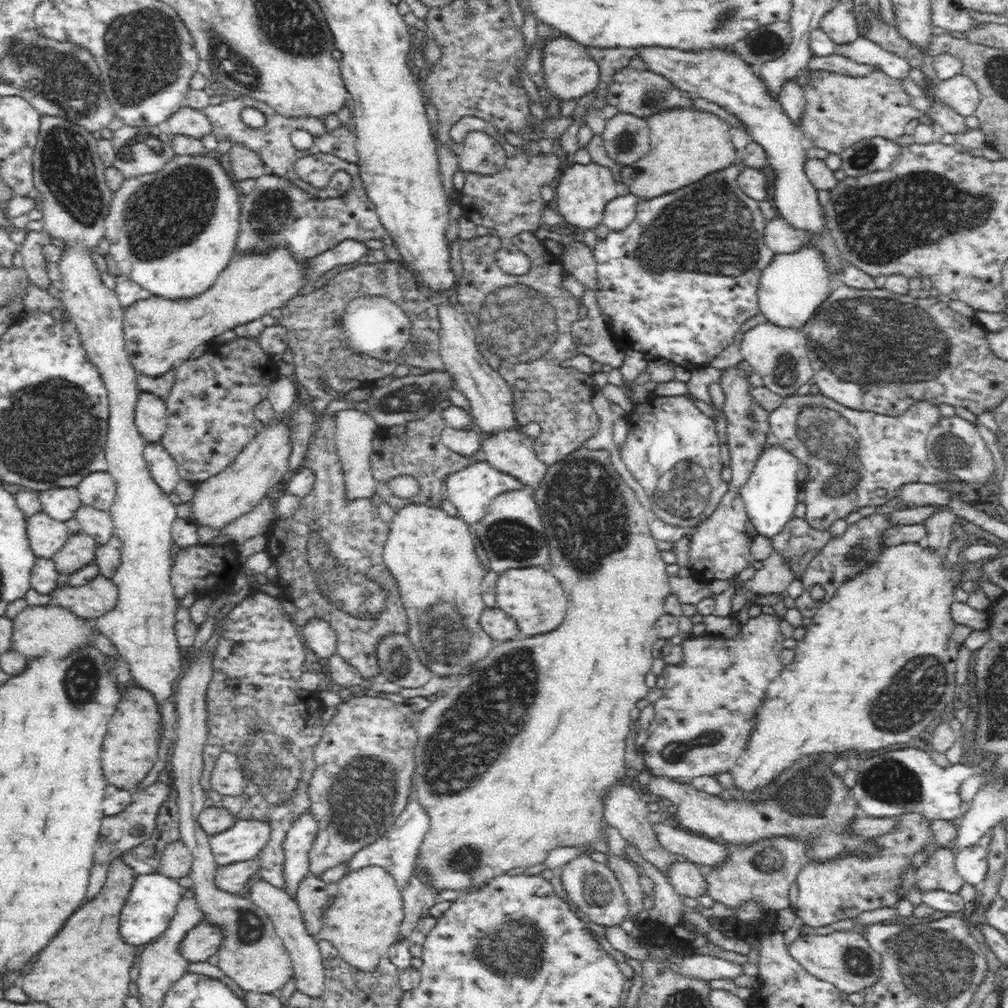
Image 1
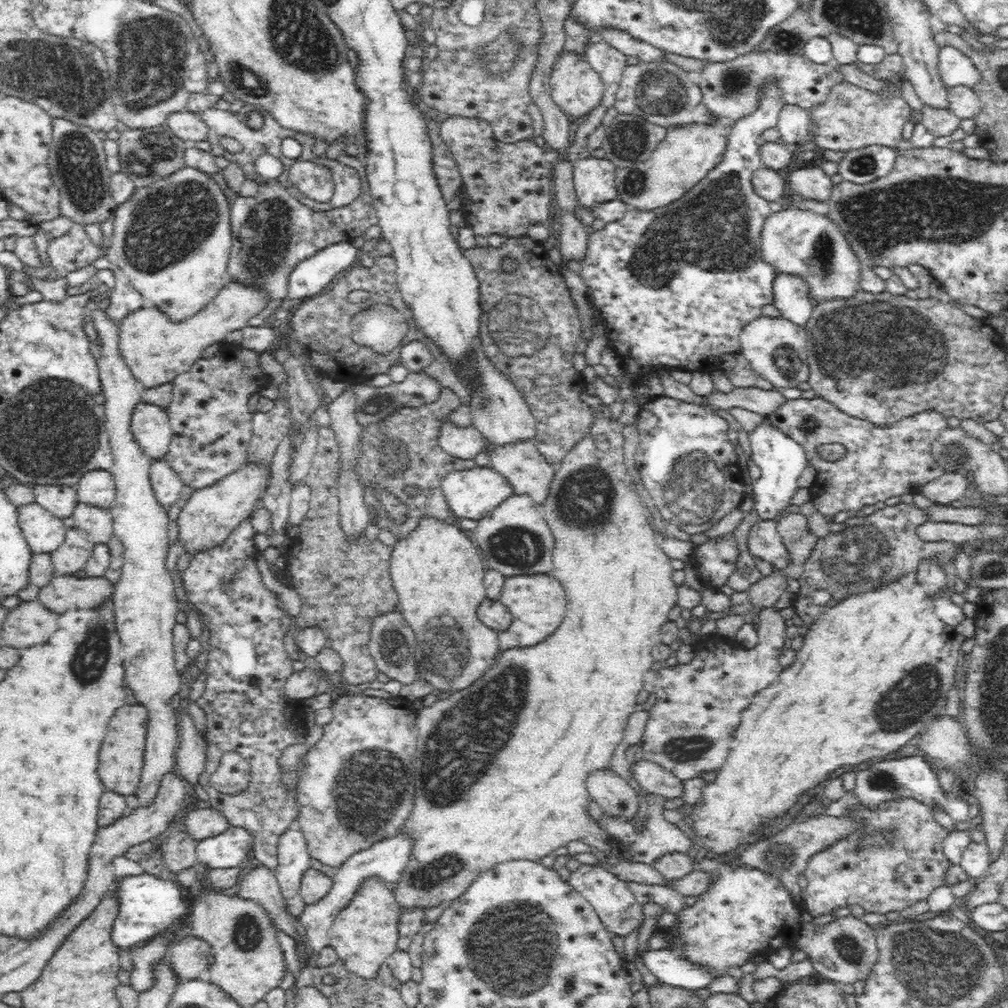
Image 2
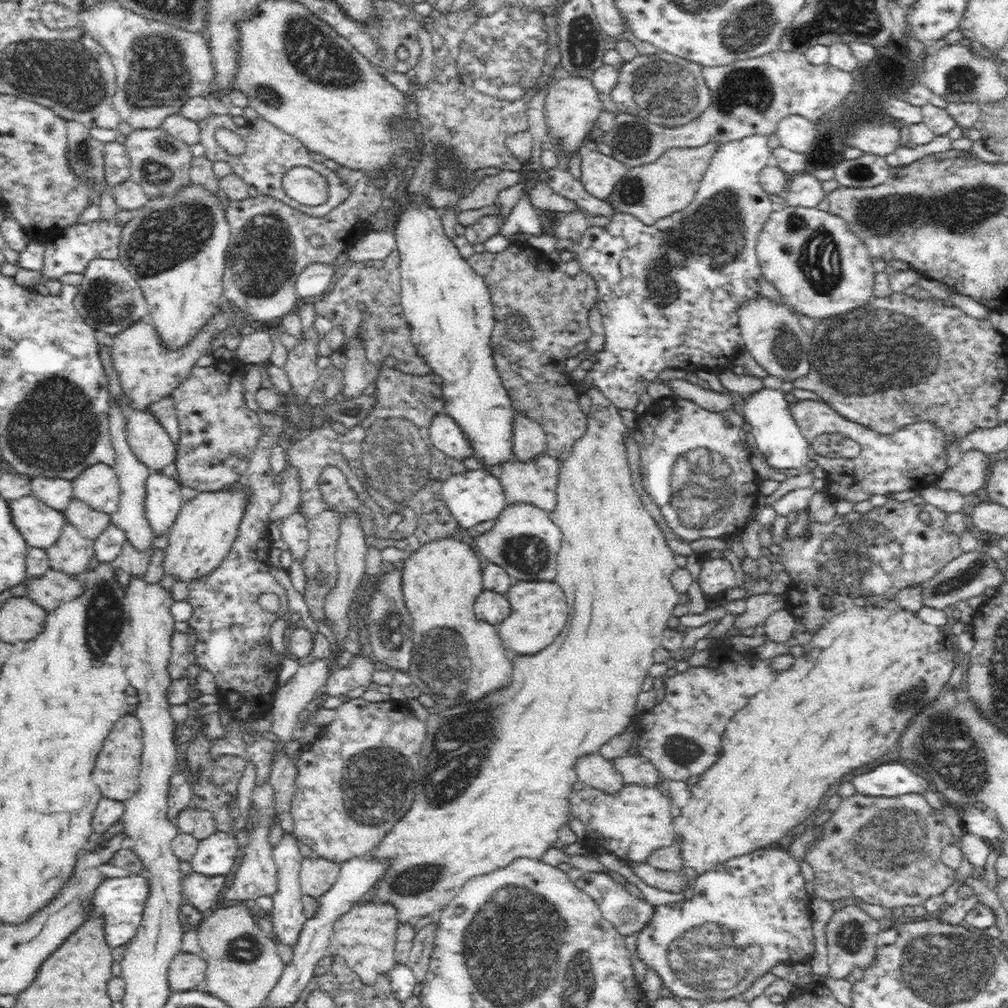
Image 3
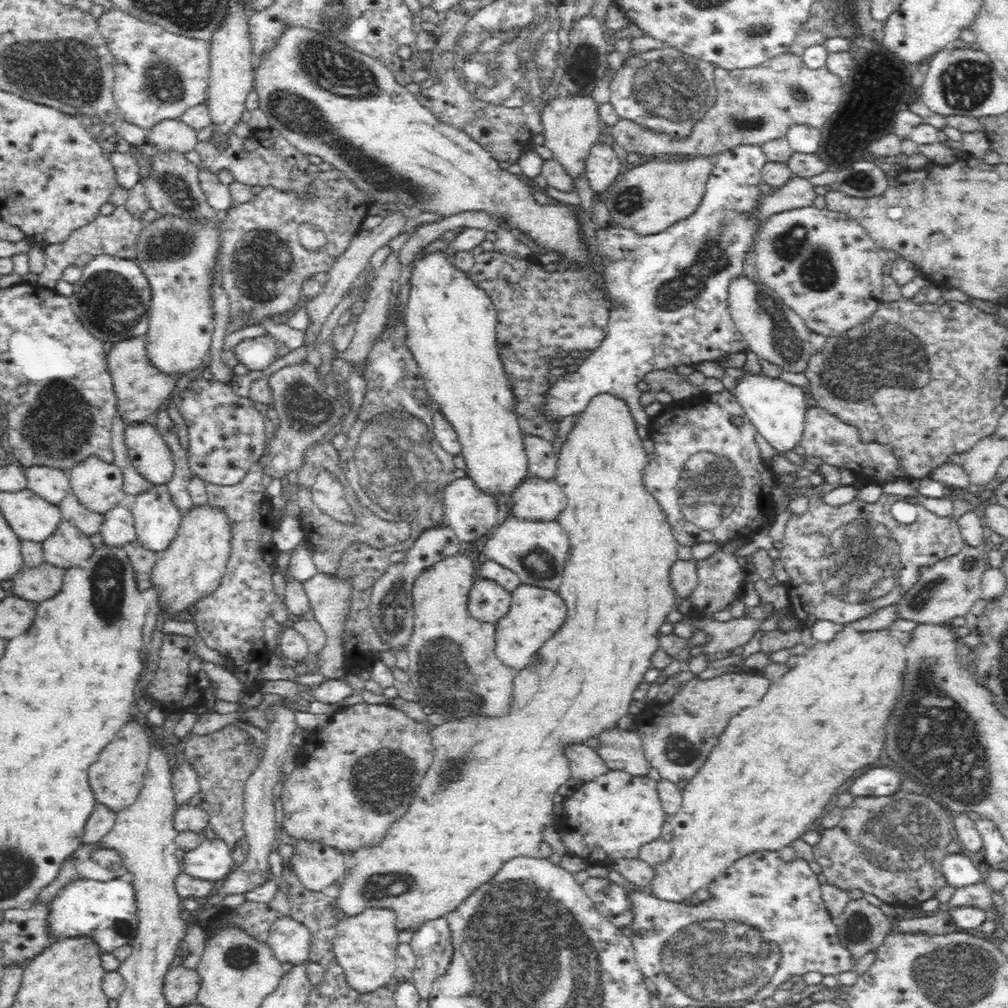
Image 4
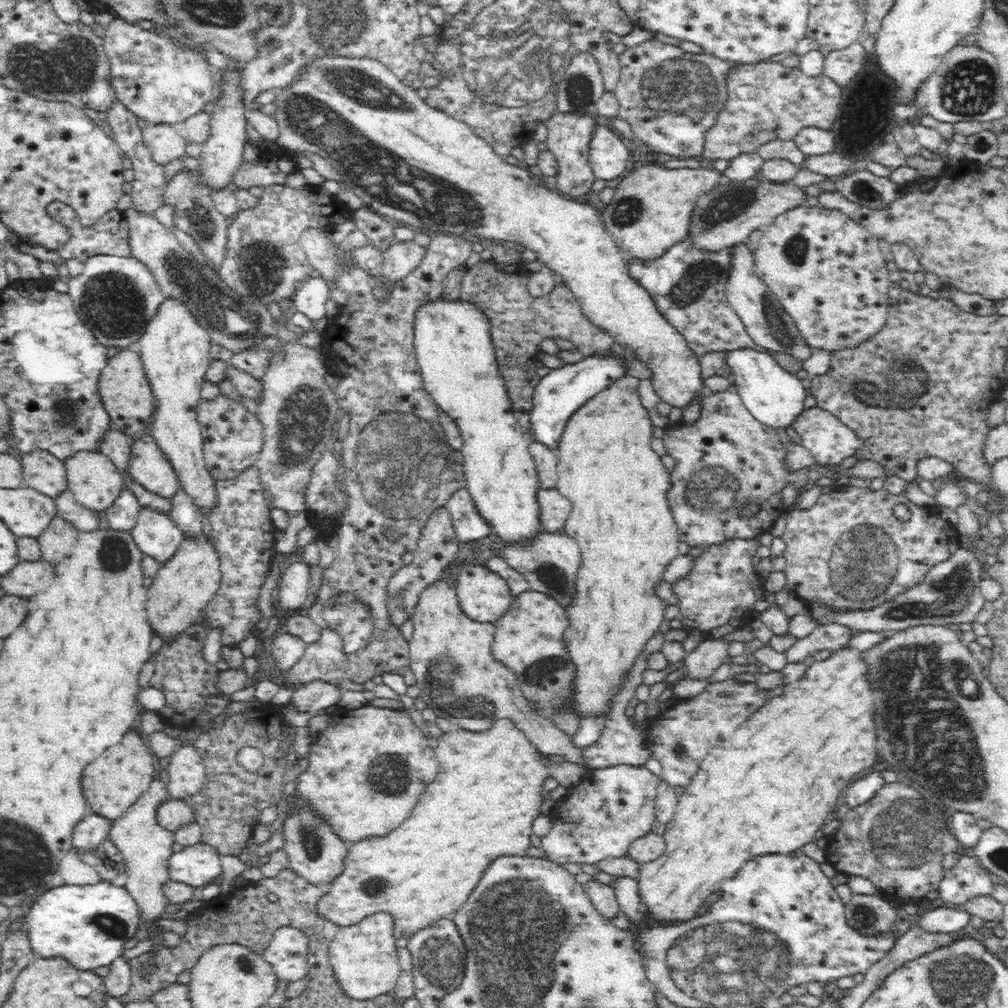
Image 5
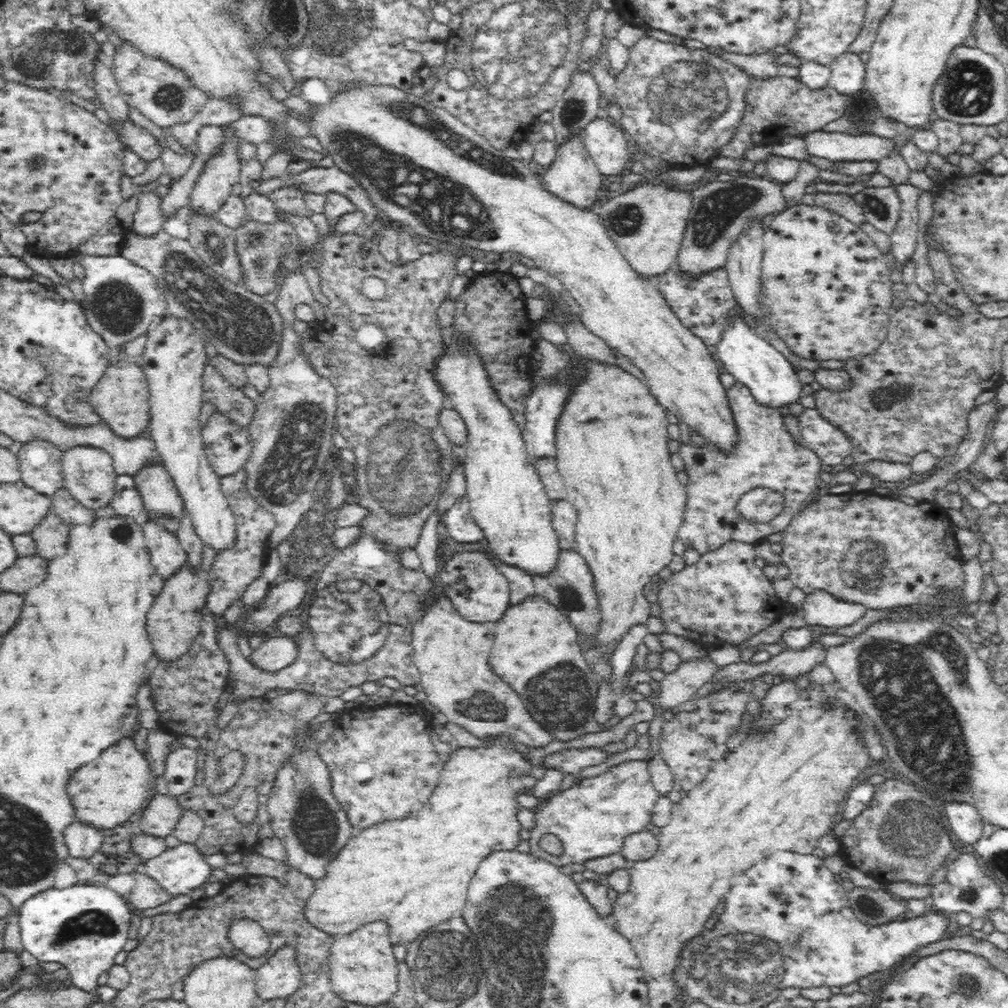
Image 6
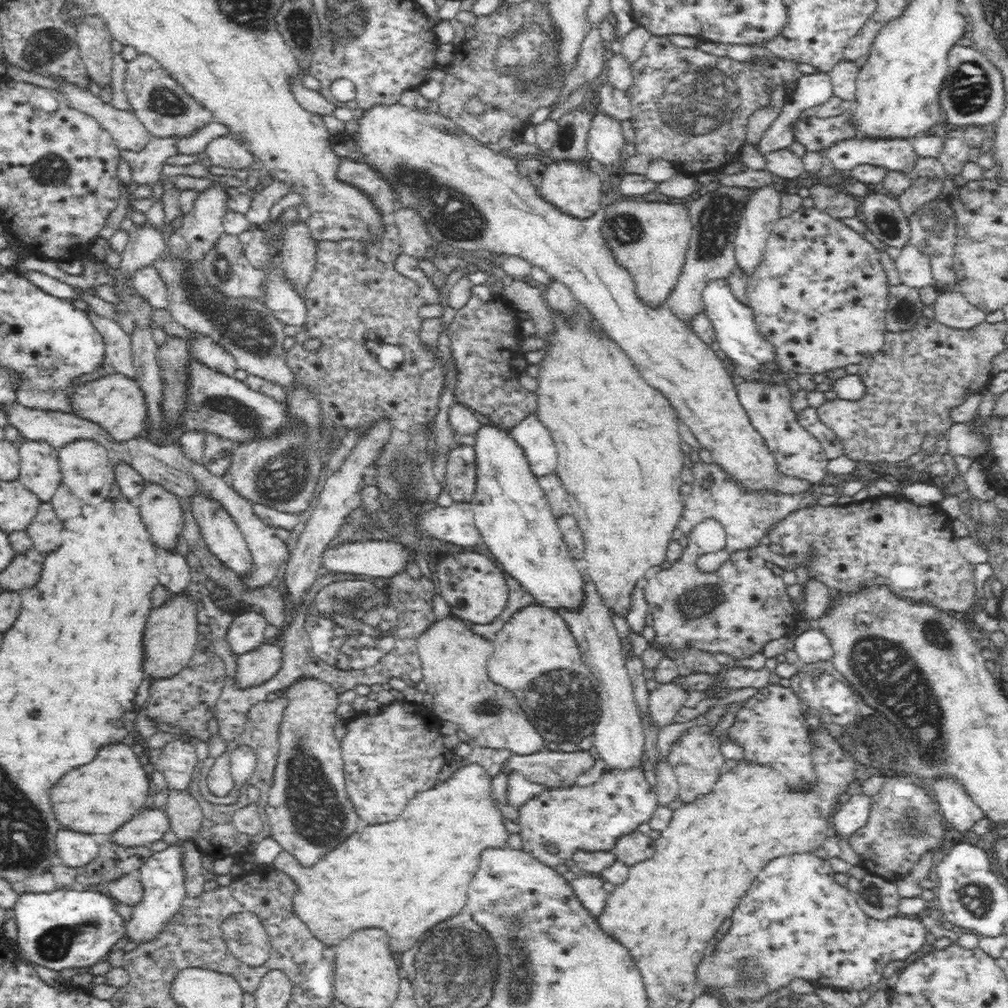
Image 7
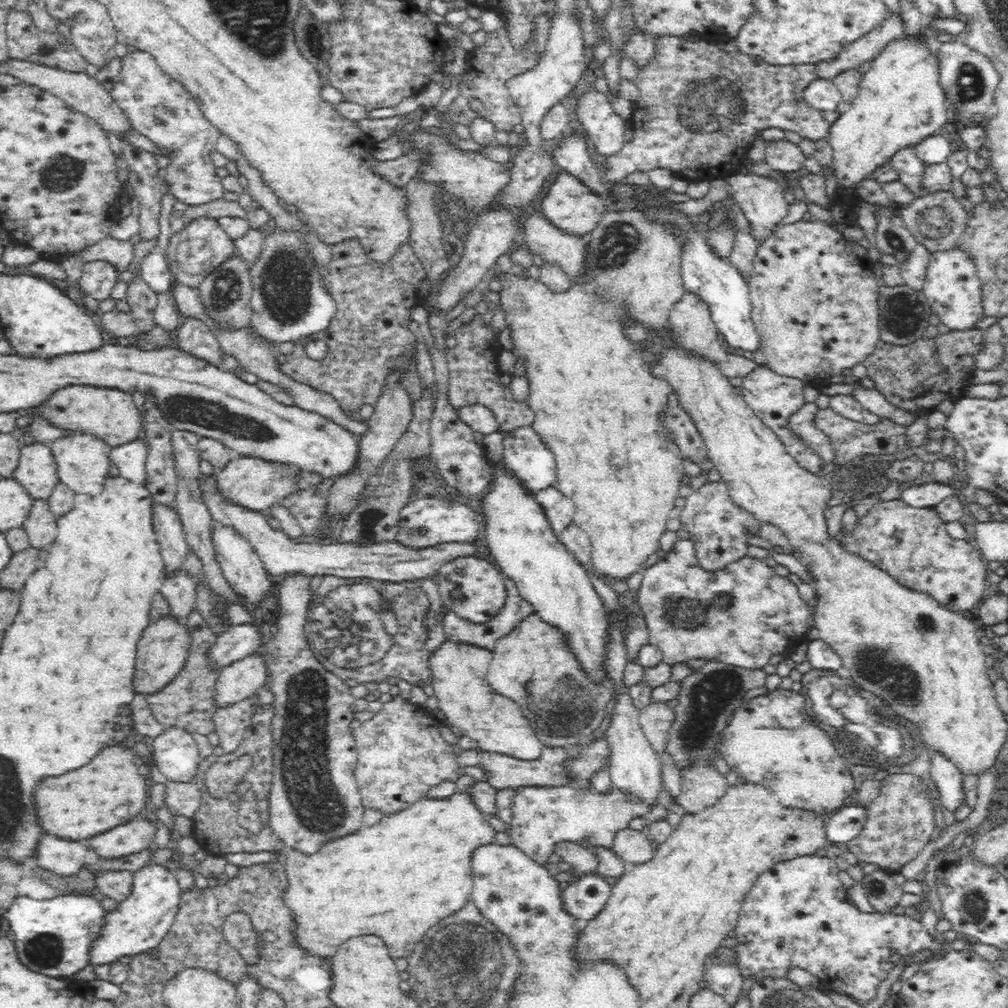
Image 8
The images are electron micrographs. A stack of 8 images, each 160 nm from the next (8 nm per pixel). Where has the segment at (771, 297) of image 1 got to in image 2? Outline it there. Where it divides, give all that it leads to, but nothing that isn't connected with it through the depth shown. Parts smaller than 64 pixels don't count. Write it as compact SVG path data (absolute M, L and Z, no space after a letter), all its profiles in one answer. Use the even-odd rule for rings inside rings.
M777 275L773 284L773 302L782 317L805 327L816 305L807 295L806 285L794 276Z

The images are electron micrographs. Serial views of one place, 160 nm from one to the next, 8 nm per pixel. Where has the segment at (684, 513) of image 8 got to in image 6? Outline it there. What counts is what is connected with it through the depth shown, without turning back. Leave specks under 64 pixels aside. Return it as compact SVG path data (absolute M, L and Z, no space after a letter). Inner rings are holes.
M738 380L726 393L740 431L737 450L726 455L709 443L702 447L682 443L679 448L688 484L686 515L677 539L686 547L697 550L701 556L714 553L729 542L756 545L771 534L782 533L788 524L778 524L778 518L770 520L768 524L745 520L739 512L742 496L754 488L762 487L784 494L788 500L807 505L820 487L818 474L824 465L814 449L802 441L796 441L786 429L780 408L758 403L750 388Z

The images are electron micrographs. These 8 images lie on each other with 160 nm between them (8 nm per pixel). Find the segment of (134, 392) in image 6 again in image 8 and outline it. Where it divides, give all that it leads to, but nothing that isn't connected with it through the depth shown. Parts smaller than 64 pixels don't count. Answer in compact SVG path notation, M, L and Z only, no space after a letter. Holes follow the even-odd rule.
M74 385L54 391L32 412L20 414L15 426L20 428L30 425L36 419L44 419L60 430L88 433L99 438L111 448L126 444L143 435L142 409L136 407L132 395L113 388L100 388L86 385Z

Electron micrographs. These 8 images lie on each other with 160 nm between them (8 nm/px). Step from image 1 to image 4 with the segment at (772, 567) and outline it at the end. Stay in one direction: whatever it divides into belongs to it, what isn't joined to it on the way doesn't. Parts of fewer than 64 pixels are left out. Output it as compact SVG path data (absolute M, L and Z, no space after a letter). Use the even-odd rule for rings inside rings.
M693 615L691 622L697 631L702 631L706 635L712 636L710 642L704 644L704 648L701 651L701 654L708 656L708 658L714 656L714 654L728 652L747 645L759 630L760 624L762 624L762 622L746 616L720 622L713 618Z

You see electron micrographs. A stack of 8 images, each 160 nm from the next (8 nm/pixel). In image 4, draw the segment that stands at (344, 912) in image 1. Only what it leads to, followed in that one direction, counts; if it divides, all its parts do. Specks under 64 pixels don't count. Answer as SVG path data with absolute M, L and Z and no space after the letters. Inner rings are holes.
M368 908L361 915L348 916L335 928L332 954L350 987L360 994L370 994L388 987L397 974L397 948L399 945L396 916L387 908Z

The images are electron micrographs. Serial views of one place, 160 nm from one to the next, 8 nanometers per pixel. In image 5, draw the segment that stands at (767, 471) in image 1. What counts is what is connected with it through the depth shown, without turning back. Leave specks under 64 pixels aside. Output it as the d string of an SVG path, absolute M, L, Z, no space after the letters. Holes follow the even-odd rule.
M758 347L730 349L724 360L733 374L734 386L746 408L758 421L774 428L789 428L799 412L804 410L806 389L794 374L790 374L776 361L774 353Z

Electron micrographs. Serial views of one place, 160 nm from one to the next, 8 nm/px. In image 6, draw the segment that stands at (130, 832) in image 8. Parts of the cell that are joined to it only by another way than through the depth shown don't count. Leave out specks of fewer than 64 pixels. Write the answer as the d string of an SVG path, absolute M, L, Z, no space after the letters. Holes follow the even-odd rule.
M155 793L134 819L136 831L164 839L174 830L181 810L182 807L174 796Z

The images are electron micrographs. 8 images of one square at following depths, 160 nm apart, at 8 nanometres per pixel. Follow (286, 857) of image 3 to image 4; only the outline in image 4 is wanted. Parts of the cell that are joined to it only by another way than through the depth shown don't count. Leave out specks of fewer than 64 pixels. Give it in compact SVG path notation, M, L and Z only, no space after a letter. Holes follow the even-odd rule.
M291 918L277 920L270 928L266 945L280 964L300 967L309 964L310 931Z

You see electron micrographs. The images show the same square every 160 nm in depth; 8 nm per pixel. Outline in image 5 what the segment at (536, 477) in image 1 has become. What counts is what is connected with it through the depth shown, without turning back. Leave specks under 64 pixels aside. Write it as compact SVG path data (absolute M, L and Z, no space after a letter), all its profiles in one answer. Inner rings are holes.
M556 489L538 491L541 522L546 533L564 534L564 524L572 512L572 504Z

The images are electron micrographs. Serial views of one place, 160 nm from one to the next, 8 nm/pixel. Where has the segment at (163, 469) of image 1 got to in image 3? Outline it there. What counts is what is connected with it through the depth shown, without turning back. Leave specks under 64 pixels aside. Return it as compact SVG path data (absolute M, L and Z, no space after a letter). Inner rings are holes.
M151 472L146 479L146 498L143 512L155 538L169 531L180 515L183 501L181 484L165 472Z

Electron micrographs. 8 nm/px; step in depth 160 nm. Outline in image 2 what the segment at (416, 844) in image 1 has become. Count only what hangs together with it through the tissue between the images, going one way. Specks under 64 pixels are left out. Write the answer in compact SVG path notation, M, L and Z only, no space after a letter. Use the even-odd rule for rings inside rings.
M401 833L396 836L388 837L374 846L353 854L348 860L345 860L335 873L333 878L332 888L326 893L326 896L320 898L319 901L307 904L304 908L302 916L300 916L300 924L305 928L305 935L295 941L296 954L298 954L298 962L300 968L306 969L309 967L310 960L317 956L326 947L330 947L330 928L332 922L336 920L336 916L344 910L344 907L350 904L350 901L360 892L362 884L368 878L375 878L380 882L386 882L390 885L396 884L400 879L401 872L407 866L407 858L411 849L411 841L401 836Z

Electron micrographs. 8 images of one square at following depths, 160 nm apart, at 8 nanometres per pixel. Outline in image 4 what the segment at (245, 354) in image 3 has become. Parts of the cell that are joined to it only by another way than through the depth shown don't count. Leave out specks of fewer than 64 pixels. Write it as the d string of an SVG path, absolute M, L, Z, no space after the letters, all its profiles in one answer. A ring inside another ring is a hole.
M270 336L240 341L232 350L236 360L248 370L264 370L274 364L278 354L275 340Z

